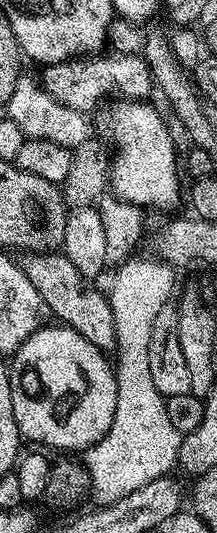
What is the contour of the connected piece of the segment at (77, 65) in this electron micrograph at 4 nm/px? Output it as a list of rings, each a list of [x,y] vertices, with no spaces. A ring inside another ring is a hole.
[[[113,52],[112,57],[104,56],[92,55],[84,60],[69,59],[47,66],[43,70],[44,77],[42,76],[44,90],[58,103],[85,115],[91,114],[91,109],[99,101],[107,102],[109,99],[116,98],[131,103],[143,101],[149,96],[148,92],[153,92],[152,72],[143,56],[117,52]],[[107,97],[112,98],[107,99]]]

